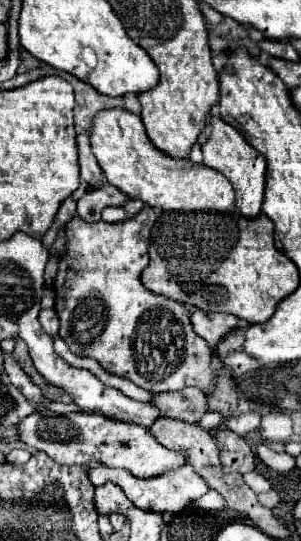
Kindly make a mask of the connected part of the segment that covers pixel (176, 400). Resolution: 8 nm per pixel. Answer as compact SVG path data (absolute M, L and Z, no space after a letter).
M186 387L182 391L152 393L150 403L166 417L182 421L200 421L208 411L206 395L198 387Z

